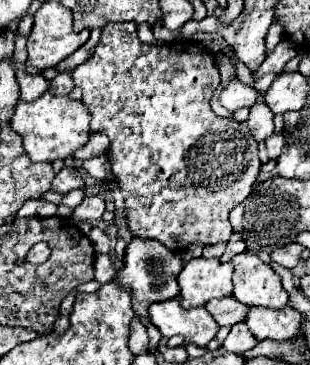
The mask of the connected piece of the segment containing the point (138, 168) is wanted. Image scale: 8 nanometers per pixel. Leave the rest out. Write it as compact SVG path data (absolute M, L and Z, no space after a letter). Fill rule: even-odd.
M118 22L118 24L108 24L102 28L102 38L96 44L92 56L80 64L74 72L74 84L82 88L84 98L82 104L88 108L88 112L92 114L92 122L90 122L90 134L94 132L104 132L110 138L110 152L108 152L108 160L112 164L112 174L124 194L126 200L126 212L128 212L128 226L130 232L138 238L152 238L162 242L164 246L168 246L172 252L184 252L190 244L218 244L218 242L226 242L232 236L232 226L228 222L228 214L234 206L238 206L250 192L252 192L252 184L260 172L260 160L258 160L258 144L252 138L248 126L244 122L236 122L232 118L222 118L218 114L214 114L214 110L210 108L210 98L214 94L214 90L220 84L220 72L218 72L218 62L216 56L204 46L204 44L196 44L196 42L172 42L172 44L144 44L138 38L136 32L136 22Z

